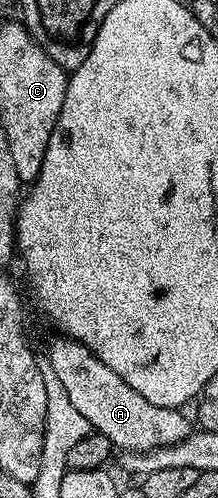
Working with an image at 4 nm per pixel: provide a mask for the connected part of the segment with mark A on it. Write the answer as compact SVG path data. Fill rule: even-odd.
M65 335L55 336L48 349L49 372L60 380L69 402L83 415L91 428L107 435L117 450L145 452L178 444L192 432L192 426L179 409L158 407L128 386L112 367L105 366L86 345Z

